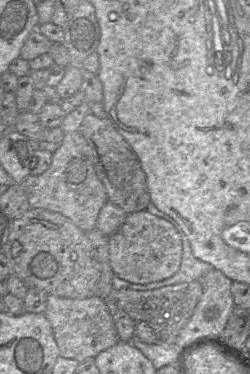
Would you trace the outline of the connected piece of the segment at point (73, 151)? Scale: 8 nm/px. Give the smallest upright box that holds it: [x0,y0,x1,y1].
[20,131,108,232]

